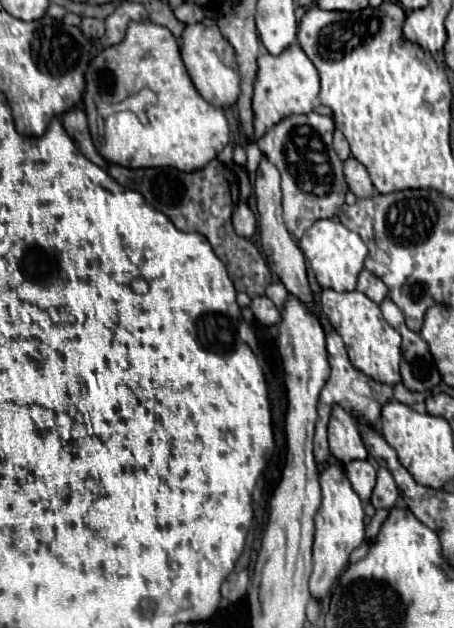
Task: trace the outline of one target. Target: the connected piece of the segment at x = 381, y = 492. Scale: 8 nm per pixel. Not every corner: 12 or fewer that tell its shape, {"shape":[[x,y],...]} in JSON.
{"shape":[[379,468],[371,504],[389,510],[399,498],[387,468]]}

